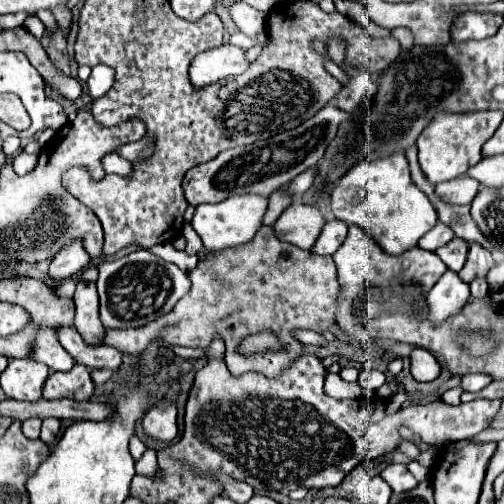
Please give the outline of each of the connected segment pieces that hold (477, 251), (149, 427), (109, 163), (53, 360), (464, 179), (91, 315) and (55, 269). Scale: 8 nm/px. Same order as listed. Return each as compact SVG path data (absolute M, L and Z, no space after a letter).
M470 244L468 260L466 260L464 268L458 272L458 276L464 278L464 282L472 282L474 278L486 276L492 266L494 266L492 254L486 248L482 248L480 244Z
M158 400L152 410L148 410L142 418L144 434L158 440L158 442L170 442L176 438L176 404L168 400Z
M118 154L104 156L102 164L104 164L104 170L106 172L116 172L120 176L128 176L132 172L132 164L128 160L124 160L122 156L118 156Z
M38 328L32 344L32 360L46 364L50 370L68 372L74 366L74 358L60 346L52 328Z
M460 176L436 186L436 196L440 196L442 202L452 206L470 204L476 192L478 192L478 182L472 180L470 176Z
M78 282L76 294L76 318L74 326L84 338L88 346L100 346L104 342L104 332L106 328L100 322L98 316L98 294L96 294L96 284L94 282Z
M74 238L72 244L64 246L50 264L50 272L48 278L54 282L66 280L66 278L74 278L76 274L80 274L86 266L90 264L90 256L82 246L80 238Z

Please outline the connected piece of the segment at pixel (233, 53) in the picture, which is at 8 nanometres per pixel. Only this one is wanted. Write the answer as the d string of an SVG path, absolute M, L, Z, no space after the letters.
M224 44L214 50L198 54L190 64L190 82L196 90L202 90L222 78L238 76L248 68L244 50L232 44Z

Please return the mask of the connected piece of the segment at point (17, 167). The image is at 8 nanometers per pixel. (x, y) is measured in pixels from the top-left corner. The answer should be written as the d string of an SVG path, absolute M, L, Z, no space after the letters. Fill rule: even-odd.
M20 152L14 160L12 160L12 168L18 176L26 176L38 162L38 154L24 154Z

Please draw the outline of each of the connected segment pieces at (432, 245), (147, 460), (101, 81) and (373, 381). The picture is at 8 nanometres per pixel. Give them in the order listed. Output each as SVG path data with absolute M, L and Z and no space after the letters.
M438 222L430 232L426 232L426 234L420 238L418 246L424 248L424 250L432 250L432 252L434 252L434 250L438 250L440 246L448 244L452 238L454 238L454 232L452 232L448 226L444 226L442 222Z
M146 450L144 456L136 462L136 472L138 474L152 474L152 470L156 470L156 452Z
M96 64L88 78L88 90L92 98L100 98L106 94L108 88L114 84L114 70L106 64Z
M362 370L360 372L360 378L358 378L358 384L364 388L364 390L368 390L368 392L376 392L382 384L386 382L386 376L384 376L384 372L380 372L380 370Z

